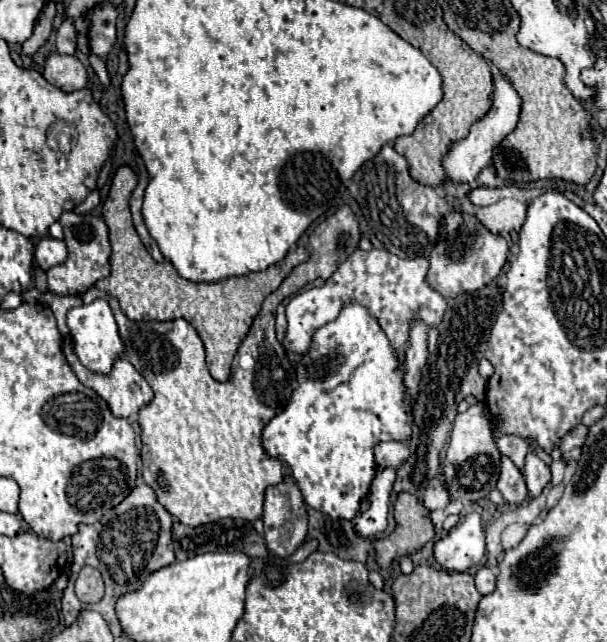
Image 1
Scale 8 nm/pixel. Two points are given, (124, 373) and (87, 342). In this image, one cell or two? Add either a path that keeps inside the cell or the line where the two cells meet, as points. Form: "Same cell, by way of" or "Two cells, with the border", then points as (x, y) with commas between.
Two cells, with the border (69, 339), (77, 358), (91, 372), (108, 376), (111, 374), (115, 362), (124, 357)

